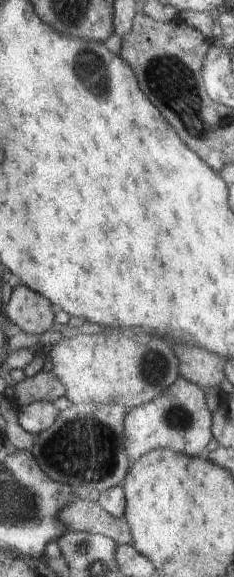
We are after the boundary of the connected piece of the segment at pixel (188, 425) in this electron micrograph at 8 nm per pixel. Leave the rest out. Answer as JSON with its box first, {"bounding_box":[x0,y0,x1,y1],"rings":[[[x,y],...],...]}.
{"bounding_box":[123,376,212,463],"rings":[[[181,376],[180,380],[161,392],[157,399],[126,413],[123,435],[129,463],[135,463],[137,457],[143,457],[151,449],[169,449],[191,457],[201,457],[203,451],[207,453],[207,443],[212,439],[212,413],[206,404],[204,391]]]}

